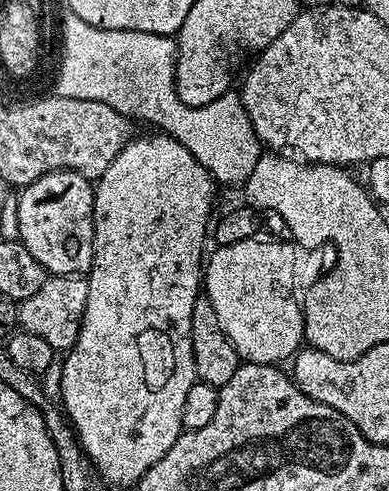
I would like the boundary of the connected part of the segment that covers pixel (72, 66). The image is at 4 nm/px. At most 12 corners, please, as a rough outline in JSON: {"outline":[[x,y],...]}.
{"outline":[[68,25],[61,90],[179,140],[240,187],[263,147],[227,93],[188,106],[176,37]]}

